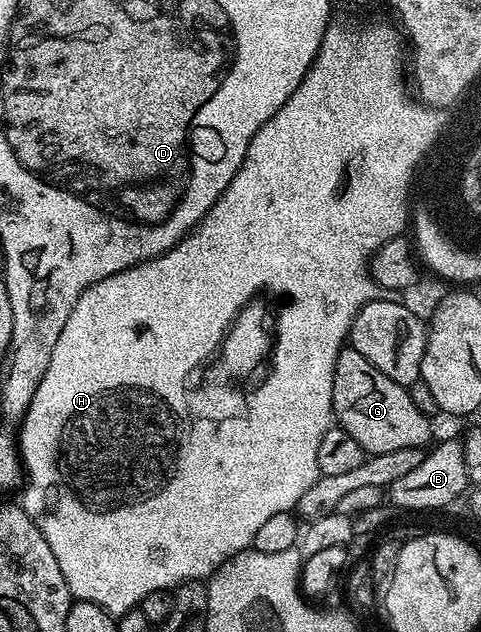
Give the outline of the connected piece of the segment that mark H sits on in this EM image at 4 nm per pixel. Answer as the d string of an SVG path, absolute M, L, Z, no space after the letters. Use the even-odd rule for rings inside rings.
M337 24L327 26L324 40L320 44L314 63L304 76L304 80L300 80L296 92L292 92L292 96L288 96L288 100L279 108L276 116L269 118L260 128L260 132L256 132L256 136L252 136L252 140L248 144L248 152L244 156L236 176L232 176L228 188L224 188L224 192L206 213L206 217L199 220L197 226L168 252L164 252L158 258L151 258L149 262L141 262L138 266L128 268L124 272L116 272L104 280L92 284L78 297L76 308L72 308L72 316L68 316L68 324L64 324L64 332L60 332L60 340L56 340L56 348L52 348L52 360L48 360L48 372L44 372L44 376L36 388L36 396L32 396L32 404L28 404L28 412L22 417L16 430L18 453L22 456L24 467L24 489L21 491L23 494L20 505L26 511L26 515L38 525L44 540L48 540L49 547L52 548L53 555L56 556L57 563L60 565L60 570L64 572L65 583L68 584L73 599L94 603L98 607L104 608L104 612L121 616L130 610L141 607L144 596L148 596L148 592L173 591L184 582L209 579L210 575L215 574L229 558L236 556L242 550L251 549L256 532L272 516L293 511L297 507L300 496L304 496L305 490L312 488L312 484L316 484L316 480L320 476L318 472L320 440L324 440L324 436L330 431L334 417L332 384L336 372L336 356L347 345L350 329L360 308L364 308L364 304L373 302L375 298L379 297L380 288L370 279L368 269L370 257L385 242L402 234L398 226L404 213L405 174L410 166L414 166L413 157L422 155L424 143L430 142L430 138L438 126L438 122L429 112L416 109L414 102L406 102L406 94L400 93L398 63L404 58L404 46L400 41L399 31L393 25L391 26L374 26L371 30L353 30L350 26L337 26ZM261 290L267 290L268 293L275 294L278 298L254 298ZM252 362L258 362L262 366L259 372L252 369Z

